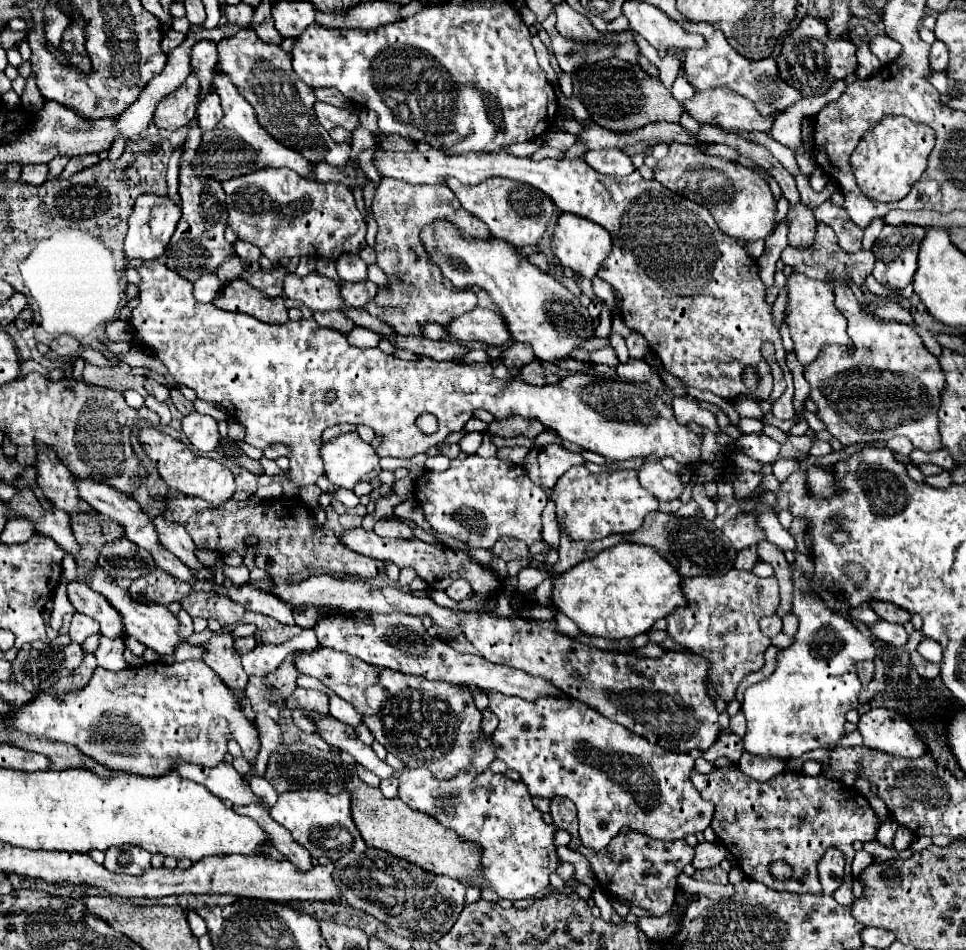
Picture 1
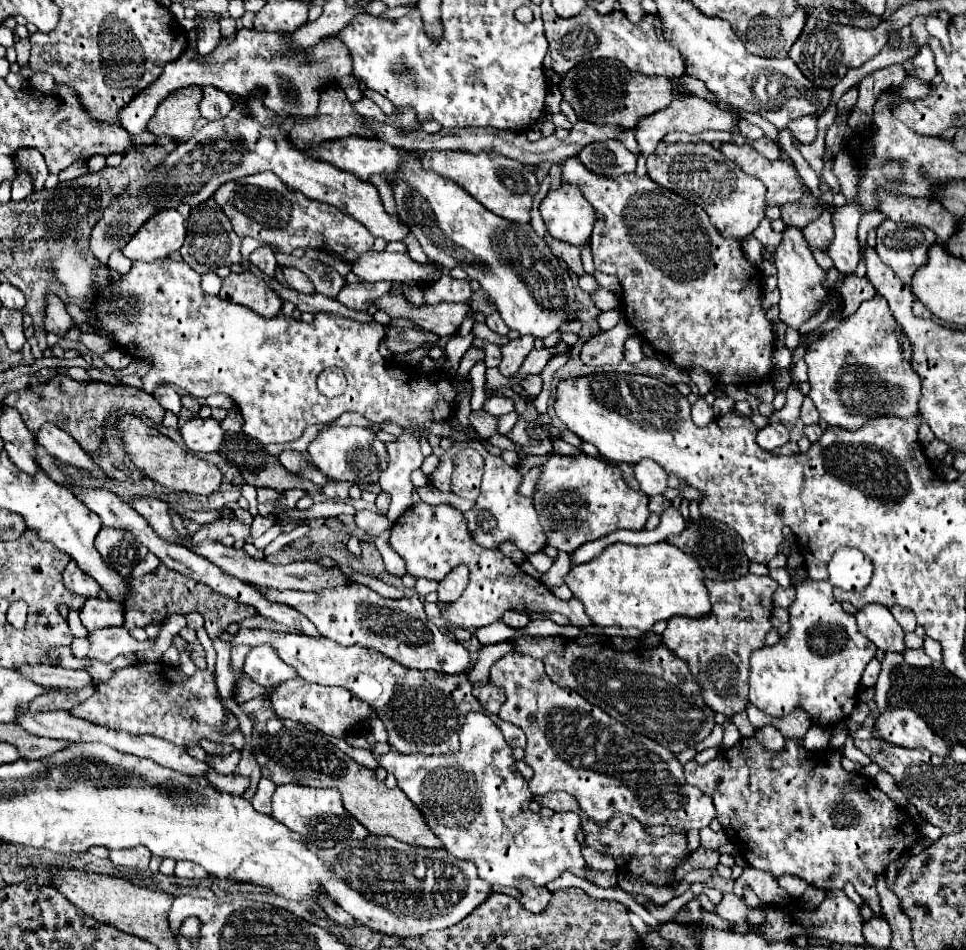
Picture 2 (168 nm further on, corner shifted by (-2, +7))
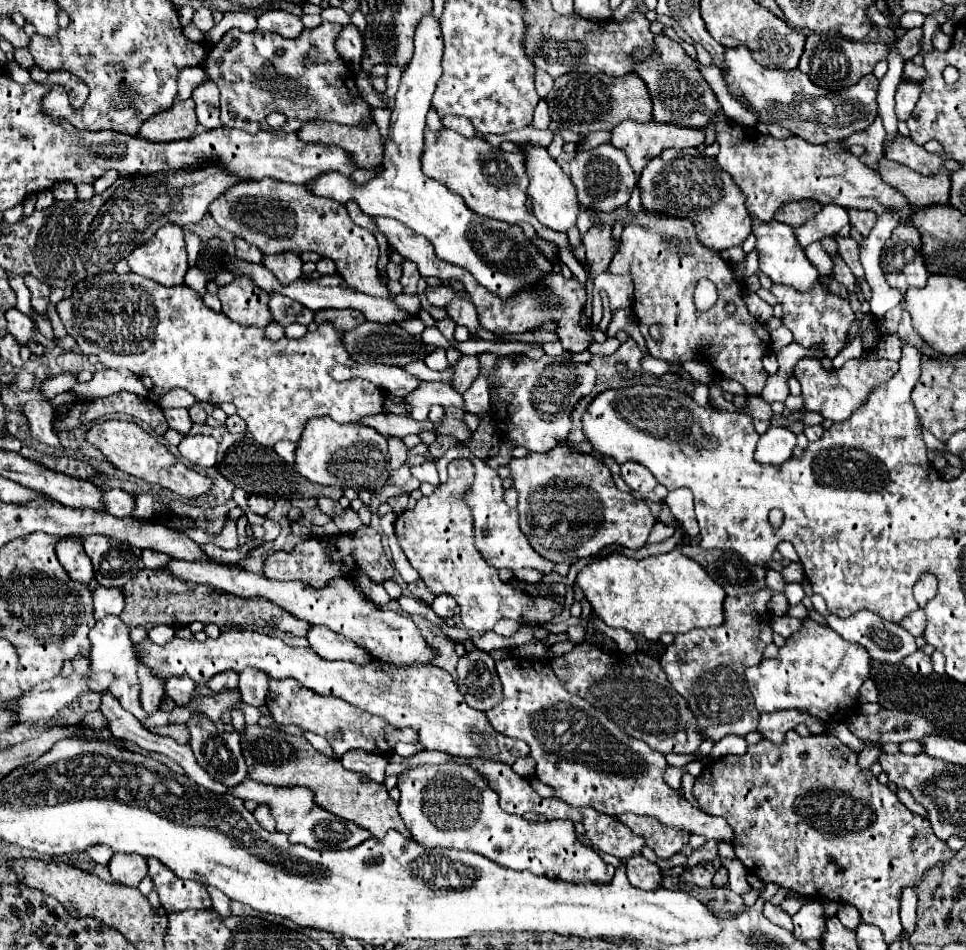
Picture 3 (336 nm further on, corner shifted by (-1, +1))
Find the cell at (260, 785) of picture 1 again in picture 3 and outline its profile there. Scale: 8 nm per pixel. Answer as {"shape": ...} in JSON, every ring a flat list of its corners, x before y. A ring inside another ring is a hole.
{"shape":[[259,803,257,805,257,809,253,811,253,815,255,815,255,819,257,819,257,823,263,827,263,829,267,829,267,831,275,831,275,819,273,819,273,815,271,815,271,809,263,803]]}

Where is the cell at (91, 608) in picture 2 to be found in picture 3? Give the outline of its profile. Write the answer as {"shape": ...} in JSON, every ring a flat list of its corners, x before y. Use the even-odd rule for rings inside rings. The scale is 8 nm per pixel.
{"shape":[[95,587,93,591,95,601,95,621,103,619,105,615,119,615,123,611,123,593,121,589,107,589,107,587]]}

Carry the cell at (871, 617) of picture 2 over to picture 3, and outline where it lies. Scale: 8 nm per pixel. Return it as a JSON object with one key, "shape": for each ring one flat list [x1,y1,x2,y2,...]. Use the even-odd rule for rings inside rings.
{"shape":[[813,594,814,609,818,611,825,619,827,623,847,641,851,643,859,643,867,649,867,653,877,659,877,661,883,661,883,663,897,663,901,659,905,659,907,655,915,653,917,651,917,645,915,645,915,637,905,631,901,625,897,623,891,623,891,621,883,621,879,619,879,615,875,615,873,611,859,611,857,615,853,615,851,619,839,619,837,615,831,615,827,610,826,603,821,595]]}

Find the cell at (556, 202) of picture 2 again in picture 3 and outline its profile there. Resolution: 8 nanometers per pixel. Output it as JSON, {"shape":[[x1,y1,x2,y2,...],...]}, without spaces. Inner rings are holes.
{"shape":[[521,145,521,149,527,153,525,155,525,167,527,167,527,175,529,175,529,187,527,193,533,199,533,215,537,217,537,221,553,231,561,231,567,233,575,221,577,215,581,213,581,205,577,201,575,195,575,185,571,183,571,177,557,165,557,161,547,153,545,147,541,145]]}

